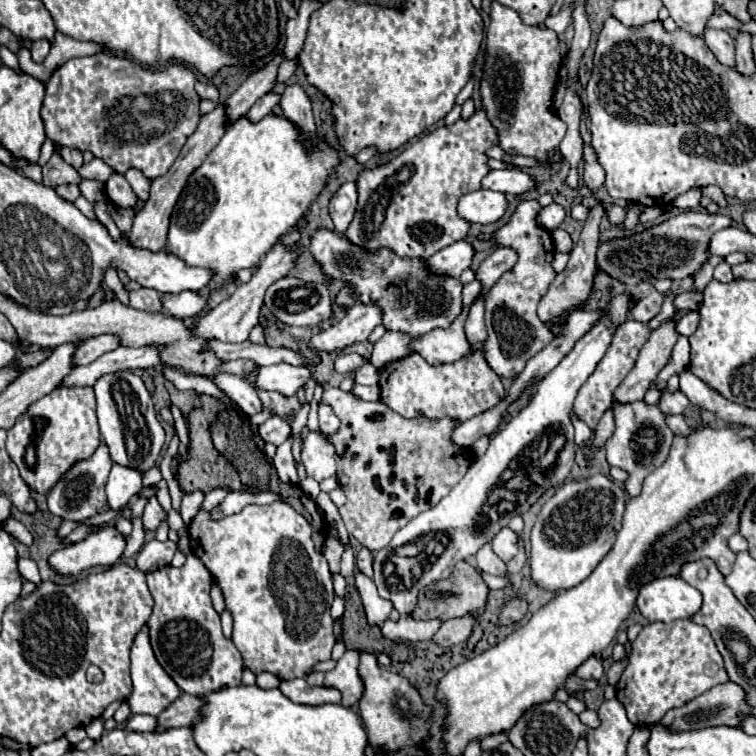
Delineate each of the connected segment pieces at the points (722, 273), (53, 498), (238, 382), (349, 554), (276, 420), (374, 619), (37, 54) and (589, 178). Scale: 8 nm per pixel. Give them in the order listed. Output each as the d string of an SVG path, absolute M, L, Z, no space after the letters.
M721 262L715 272L713 272L713 278L719 280L719 282L731 282L733 280L733 274L731 274L731 266L727 262Z
M101 444L95 454L89 460L77 462L57 484L55 488L47 494L47 504L49 504L49 512L53 516L59 516L63 520L73 520L73 522L81 522L85 518L95 516L97 512L101 512L107 506L107 498L105 498L105 482L109 476L113 462L109 456L109 450L105 444Z
M217 374L213 378L213 382L225 392L231 396L231 400L245 412L245 414L259 414L263 410L263 404L255 392L255 388L245 382L245 378L239 378L239 376L233 376L233 374Z
M343 544L343 556L341 556L341 574L345 578L351 578L353 576L353 570L355 570L355 562L353 562L353 550L351 546Z
M271 416L271 418L267 418L267 420L259 426L259 436L261 436L265 442L273 444L273 446L279 446L281 442L285 442L287 436L289 436L289 432L291 432L289 424L287 424L285 420L281 420L279 416Z
M361 572L355 574L355 586L357 586L359 594L361 594L363 608L365 608L365 614L367 614L367 622L373 624L373 626L383 626L383 622L389 620L393 604L389 600L383 600L377 594L377 588L375 588L373 580L367 578Z
M37 40L31 44L31 56L33 56L33 62L41 62L45 60L45 56L49 54L49 42L47 40Z
M585 146L583 150L583 160L585 160L585 172L583 172L583 180L591 190L599 190L605 184L605 170L599 166L597 158L595 158L595 150L593 146Z

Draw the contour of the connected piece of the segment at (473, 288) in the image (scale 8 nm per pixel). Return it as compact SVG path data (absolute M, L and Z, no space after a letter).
M473 280L473 282L469 282L469 284L465 284L465 286L463 286L463 294L461 294L463 308L465 308L465 306L469 306L469 304L475 300L475 296L479 294L479 290L481 290L481 284L479 284L477 280Z

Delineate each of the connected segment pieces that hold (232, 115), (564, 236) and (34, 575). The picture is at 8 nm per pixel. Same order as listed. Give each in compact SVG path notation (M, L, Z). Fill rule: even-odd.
M275 56L271 64L261 68L259 72L251 74L225 102L225 114L227 114L227 124L233 124L233 120L239 120L241 116L247 114L247 110L261 98L265 96L273 86L277 78L277 66L281 64L281 56Z
M561 228L553 230L553 240L555 240L555 250L557 252L571 252L573 242L571 242L571 236L565 230L561 230Z
M19 558L17 560L17 570L19 570L19 576L33 582L35 586L41 584L41 578L39 578L39 570L37 570L37 564L31 560L31 558Z

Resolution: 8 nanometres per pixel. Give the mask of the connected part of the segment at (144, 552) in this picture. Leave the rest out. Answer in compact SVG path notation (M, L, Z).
M153 539L143 545L136 560L136 567L144 573L148 573L167 566L171 563L177 549L177 543L173 541L160 542Z

